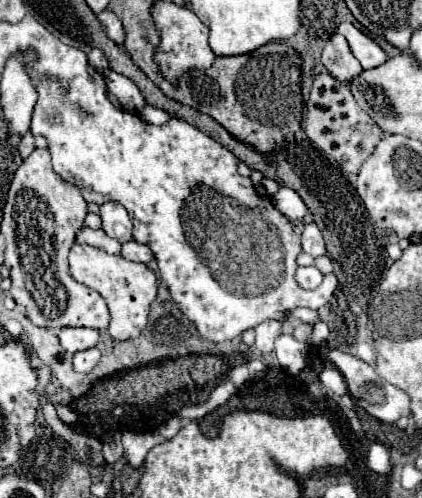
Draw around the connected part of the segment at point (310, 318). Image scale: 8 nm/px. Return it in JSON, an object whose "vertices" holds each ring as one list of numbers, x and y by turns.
{"vertices":[[296,308,296,310,290,312,290,316,300,318,306,324,314,324,318,320,318,312,316,310,310,310,310,308]]}

